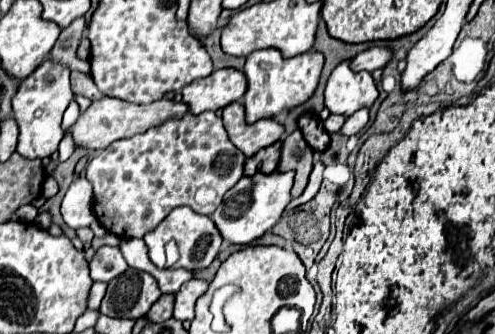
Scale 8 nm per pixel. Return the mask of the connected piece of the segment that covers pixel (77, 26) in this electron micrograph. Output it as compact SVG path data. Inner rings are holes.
M78 17L76 21L72 21L72 25L68 25L68 29L62 29L60 37L58 37L56 45L54 45L52 55L54 55L54 61L58 61L62 65L68 65L70 69L88 73L90 71L88 61L82 61L82 59L76 57L76 49L80 45L80 37L82 37L84 27L86 27L86 19Z

